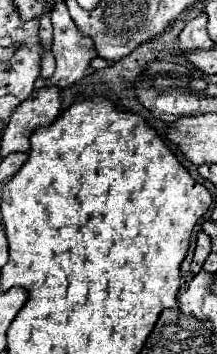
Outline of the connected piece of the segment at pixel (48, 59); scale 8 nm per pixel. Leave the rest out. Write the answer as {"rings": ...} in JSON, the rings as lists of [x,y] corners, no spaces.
{"rings":[[[44,50],[41,54],[40,76],[49,79],[55,71],[55,59],[52,51]]]}

